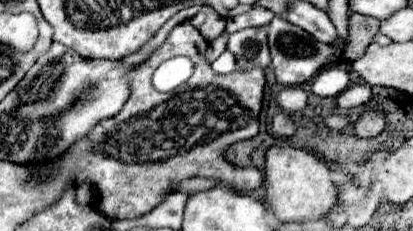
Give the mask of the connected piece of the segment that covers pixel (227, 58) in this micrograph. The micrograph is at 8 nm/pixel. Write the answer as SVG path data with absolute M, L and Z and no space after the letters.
M226 49L226 51L212 63L212 69L214 69L216 73L232 73L232 71L236 69L236 65L234 65L234 55Z

